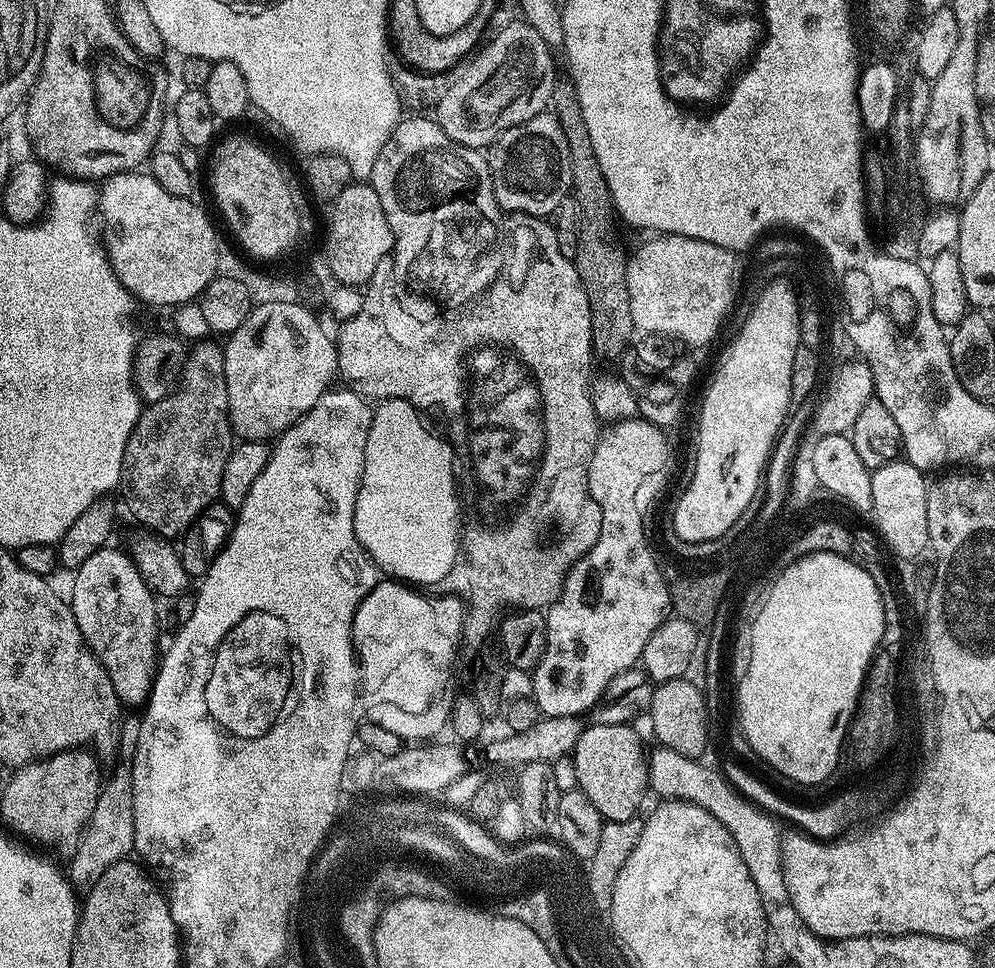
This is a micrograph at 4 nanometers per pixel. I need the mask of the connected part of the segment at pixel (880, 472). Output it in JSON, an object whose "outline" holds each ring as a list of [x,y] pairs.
{"outline":[[[901,458],[872,472],[872,511],[871,519],[876,519],[880,536],[889,544],[891,551],[909,553],[913,558],[929,547],[928,519],[926,502],[928,484],[925,473]]]}

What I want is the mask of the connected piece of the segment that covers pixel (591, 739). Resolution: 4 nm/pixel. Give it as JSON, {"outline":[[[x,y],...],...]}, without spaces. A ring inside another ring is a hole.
{"outline":[[[589,723],[578,738],[571,757],[576,767],[576,783],[605,821],[622,822],[641,810],[644,791],[649,791],[646,748],[631,723]]]}

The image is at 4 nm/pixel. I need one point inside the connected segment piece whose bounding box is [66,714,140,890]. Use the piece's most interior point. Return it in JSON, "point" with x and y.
{"point":[109,836]}

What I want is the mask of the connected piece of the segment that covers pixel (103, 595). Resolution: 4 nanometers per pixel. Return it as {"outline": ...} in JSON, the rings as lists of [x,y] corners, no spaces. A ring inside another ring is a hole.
{"outline":[[[112,547],[100,548],[74,572],[70,603],[78,630],[82,630],[82,638],[102,662],[106,674],[110,674],[121,705],[141,705],[152,692],[152,681],[158,671],[158,600],[144,581],[135,559],[127,551],[119,552]]]}

